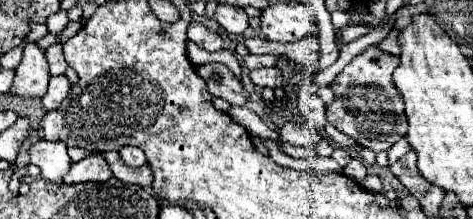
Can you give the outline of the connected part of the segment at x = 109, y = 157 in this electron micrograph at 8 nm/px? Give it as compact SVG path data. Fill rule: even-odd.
M114 150L114 152L106 152L104 158L106 158L106 162L110 164L110 170L112 170L112 174L114 174L118 180L128 182L128 184L138 184L138 186L144 186L144 188L148 188L148 186L152 184L152 170L150 170L148 164L137 168L130 168L130 166L126 166L126 164L120 160L120 156L118 156L116 150Z

